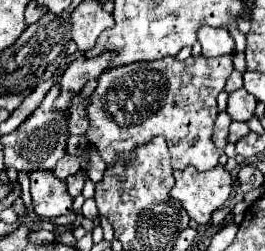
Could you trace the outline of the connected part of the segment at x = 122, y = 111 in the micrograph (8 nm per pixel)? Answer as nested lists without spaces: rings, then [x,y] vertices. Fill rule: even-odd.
[[[190,55],[186,61],[164,57],[150,63],[130,63],[108,69],[108,73],[98,79],[98,87],[88,105],[88,143],[100,151],[106,165],[112,165],[116,155],[128,161],[134,147],[162,135],[170,149],[172,169],[186,169],[188,165],[200,171],[212,169],[220,157],[212,143],[212,127],[218,117],[216,97],[234,71],[232,57],[234,55],[206,59],[202,55]]]

